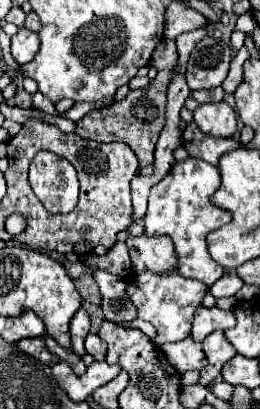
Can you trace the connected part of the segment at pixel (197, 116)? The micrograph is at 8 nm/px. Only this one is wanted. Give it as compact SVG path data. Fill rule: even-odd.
M224 101L200 105L194 111L194 123L210 137L232 137L236 133L236 113Z

